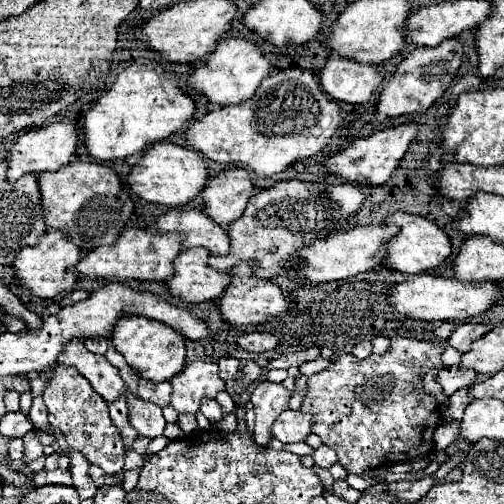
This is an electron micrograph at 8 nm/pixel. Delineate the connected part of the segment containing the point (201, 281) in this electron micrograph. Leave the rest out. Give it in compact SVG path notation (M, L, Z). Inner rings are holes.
M203 247L181 251L173 261L173 275L167 279L169 293L187 303L211 301L227 289L229 275L213 271L207 265L209 253Z

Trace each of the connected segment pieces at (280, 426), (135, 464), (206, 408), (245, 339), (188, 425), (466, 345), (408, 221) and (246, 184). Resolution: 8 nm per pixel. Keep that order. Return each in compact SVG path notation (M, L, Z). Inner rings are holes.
M287 409L275 419L271 435L281 443L299 443L305 441L305 437L311 433L311 423L313 417L309 413Z
M125 451L125 471L129 471L129 469L139 469L139 467L143 467L143 455L139 455L139 453L135 453L135 451Z
M207 399L207 401L201 401L201 409L199 409L207 419L209 423L219 423L223 413L221 413L221 407L215 399Z
M245 333L239 337L239 347L249 353L263 353L277 347L277 339L271 333Z
M181 413L181 415L179 415L179 427L181 427L185 433L193 433L193 431L197 431L195 415L191 415L191 413Z
M461 323L455 325L453 335L449 337L449 345L455 347L461 353L467 353L471 349L471 343L479 337L483 337L485 333L491 331L491 325L481 325L481 323Z
M391 213L383 219L383 225L389 227L399 227L399 233L387 241L387 257L385 257L385 265L393 271L399 273L425 273L425 269L435 269L443 263L443 259L447 259L451 255L451 241L445 235L443 229L439 229L433 221L421 217L421 215L411 215L411 213Z
M227 169L207 179L203 193L203 211L221 227L243 215L243 209L253 195L253 183L247 169Z

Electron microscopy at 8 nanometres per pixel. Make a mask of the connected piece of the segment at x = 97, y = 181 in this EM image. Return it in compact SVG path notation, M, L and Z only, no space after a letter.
M77 161L63 165L55 173L39 173L39 193L45 225L53 231L61 231L85 251L111 245L133 213L133 201L129 199L127 187L111 167L101 163Z

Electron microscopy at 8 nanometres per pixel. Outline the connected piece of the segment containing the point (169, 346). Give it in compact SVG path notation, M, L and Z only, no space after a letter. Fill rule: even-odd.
M137 315L119 317L113 325L111 343L113 343L113 349L125 357L131 369L135 369L143 379L153 381L153 383L169 381L175 373L179 373L185 367L183 337L175 329L163 323L151 321L147 317L137 317Z

